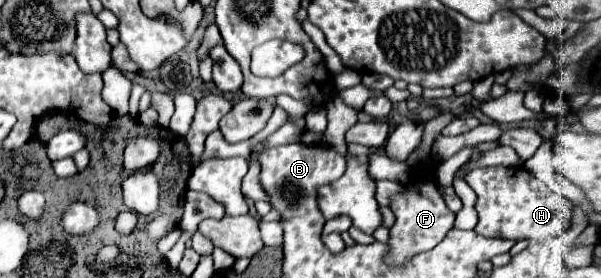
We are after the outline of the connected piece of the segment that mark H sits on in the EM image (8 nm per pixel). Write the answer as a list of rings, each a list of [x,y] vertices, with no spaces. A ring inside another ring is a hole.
[[[524,167],[474,169],[466,175],[466,183],[478,195],[476,201],[478,225],[474,231],[482,237],[542,241],[560,235],[570,227],[572,203],[558,193],[538,191],[536,181],[530,181],[530,173]]]

